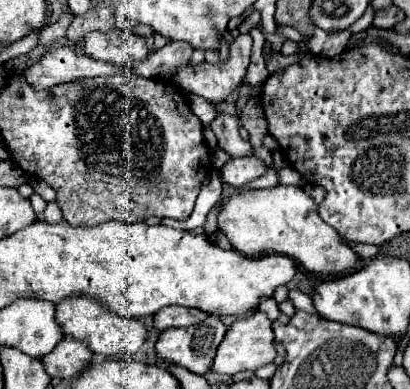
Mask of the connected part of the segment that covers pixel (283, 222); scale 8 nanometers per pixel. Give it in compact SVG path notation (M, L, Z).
M273 186L263 190L235 192L219 204L217 224L233 248L247 256L285 254L309 272L341 274L357 264L357 254L343 244L335 228L325 224L317 214L317 204L297 186Z

